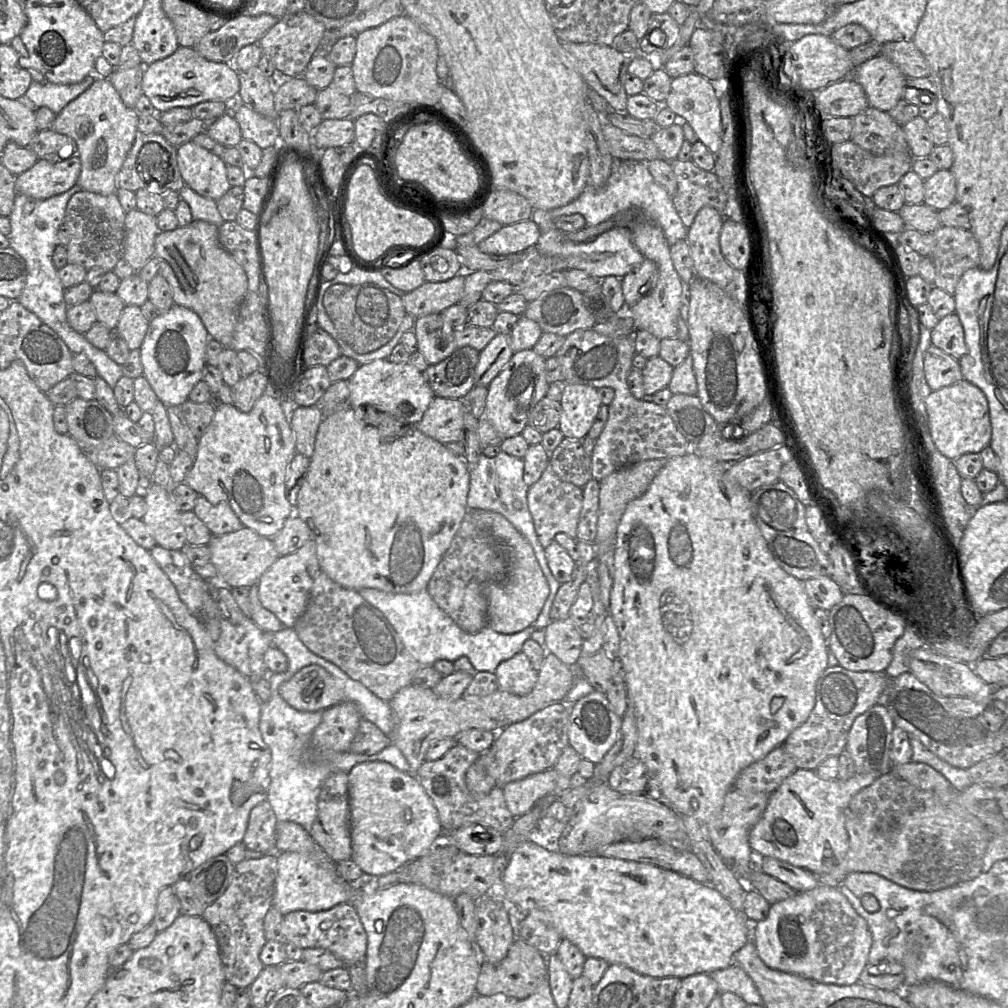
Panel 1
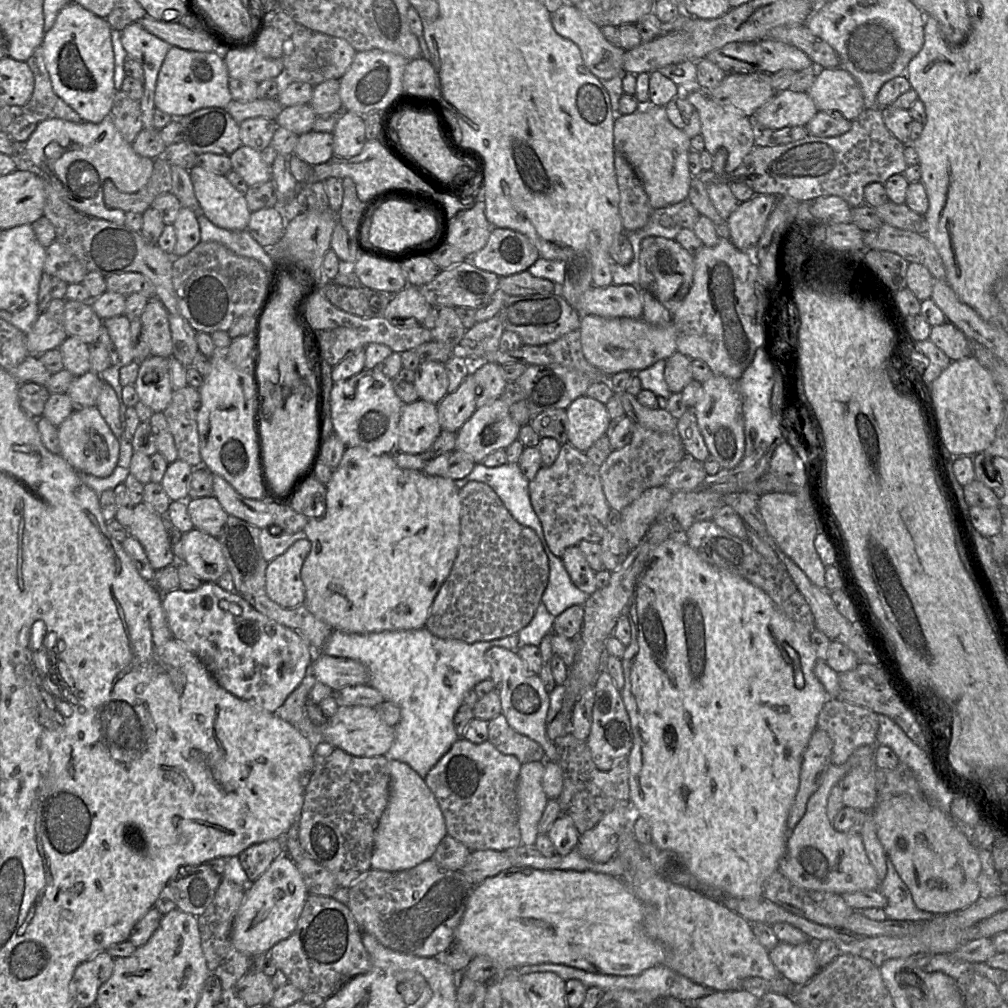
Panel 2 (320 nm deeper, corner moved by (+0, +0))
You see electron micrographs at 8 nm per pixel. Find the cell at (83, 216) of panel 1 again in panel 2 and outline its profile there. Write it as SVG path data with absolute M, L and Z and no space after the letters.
M57 240L46 249L44 272L67 284L82 283L88 273L81 262Z

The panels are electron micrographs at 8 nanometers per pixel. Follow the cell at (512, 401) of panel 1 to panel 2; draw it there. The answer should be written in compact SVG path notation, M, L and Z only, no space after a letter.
M501 399L476 409L456 433L455 449L482 462L499 449L506 449L516 439L520 427L511 417L509 406Z

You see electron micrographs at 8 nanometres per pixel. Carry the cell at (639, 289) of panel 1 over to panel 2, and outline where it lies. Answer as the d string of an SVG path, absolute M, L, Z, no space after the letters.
M647 237L641 242L637 286L650 292L671 313L689 292L694 276L694 256L675 240Z

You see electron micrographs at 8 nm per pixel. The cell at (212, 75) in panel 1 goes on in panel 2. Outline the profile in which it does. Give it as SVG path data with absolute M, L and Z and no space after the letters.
M171 46L158 73L155 88L155 108L172 117L184 117L199 109L225 109L232 101L229 74L223 55L218 52L199 52Z

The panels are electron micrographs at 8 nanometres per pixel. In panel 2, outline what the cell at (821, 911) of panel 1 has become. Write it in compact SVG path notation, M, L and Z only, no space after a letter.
M779 942L769 951L769 958L778 972L797 986L812 979L820 970L816 961L817 942L802 944Z

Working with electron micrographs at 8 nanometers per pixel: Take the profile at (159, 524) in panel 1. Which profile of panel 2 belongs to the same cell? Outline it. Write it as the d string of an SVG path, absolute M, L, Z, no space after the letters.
M141 502L135 505L128 530L130 535L143 546L155 571L177 562L163 517L153 511L146 503Z

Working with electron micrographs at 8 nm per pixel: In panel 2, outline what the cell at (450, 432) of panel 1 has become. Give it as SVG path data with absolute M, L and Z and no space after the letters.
M422 399L404 404L398 425L396 450L422 454L431 448L441 431L437 404Z

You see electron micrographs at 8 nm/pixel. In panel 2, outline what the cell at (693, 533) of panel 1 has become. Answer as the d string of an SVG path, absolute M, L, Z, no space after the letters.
M673 536L662 542L656 547L640 575L631 601L629 602L625 613L627 614L631 625L631 641L625 648L624 655L621 659L624 685L620 690L625 710L628 714L631 731L632 731L632 746L627 755L628 762L628 785L629 785L629 803L633 811L633 815L645 818L651 827L652 843L657 847L665 850L671 850L677 853L682 859L683 863L696 878L699 883L700 891L706 897L721 900L724 897L763 897L763 885L766 879L776 870L778 870L779 862L785 856L787 851L787 840L789 837L789 830L787 827L787 819L794 802L795 796L799 788L800 770L803 759L803 754L808 746L808 743L817 729L817 718L828 699L828 694L816 677L814 672L815 664L818 661L815 649L811 643L810 635L803 634L784 613L782 613L770 596L755 586L748 580L733 574L731 572L716 568L703 560L695 550L679 536Z

